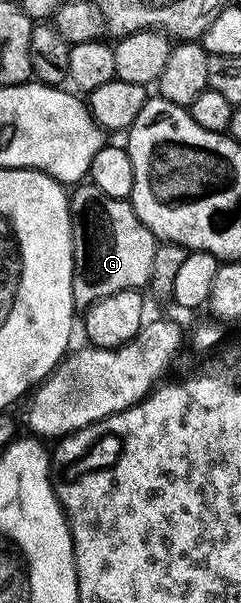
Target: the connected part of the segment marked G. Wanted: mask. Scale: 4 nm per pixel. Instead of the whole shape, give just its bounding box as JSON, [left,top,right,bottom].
[70,185,159,309]

